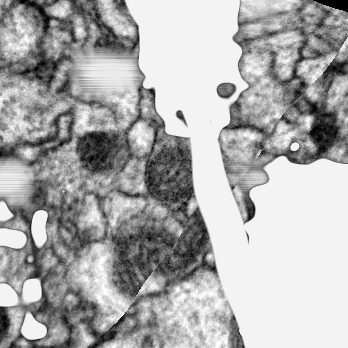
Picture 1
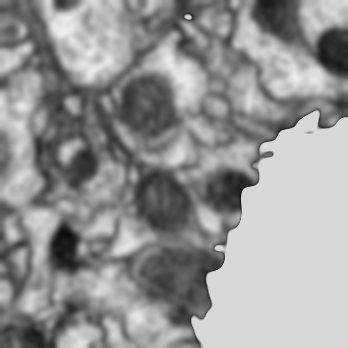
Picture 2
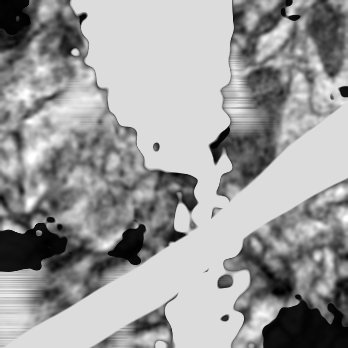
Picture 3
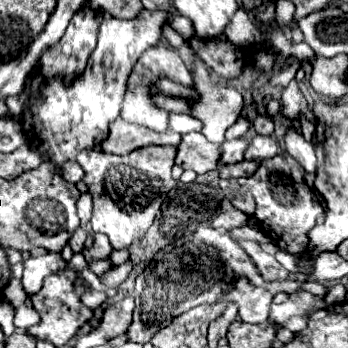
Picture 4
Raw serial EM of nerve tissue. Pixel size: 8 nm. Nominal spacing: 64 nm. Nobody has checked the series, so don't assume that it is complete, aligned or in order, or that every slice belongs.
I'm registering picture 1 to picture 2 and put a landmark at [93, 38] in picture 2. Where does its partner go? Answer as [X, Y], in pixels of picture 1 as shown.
[201, 324]

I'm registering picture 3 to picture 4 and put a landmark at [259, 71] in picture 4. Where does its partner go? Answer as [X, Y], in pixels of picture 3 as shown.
[82, 277]

